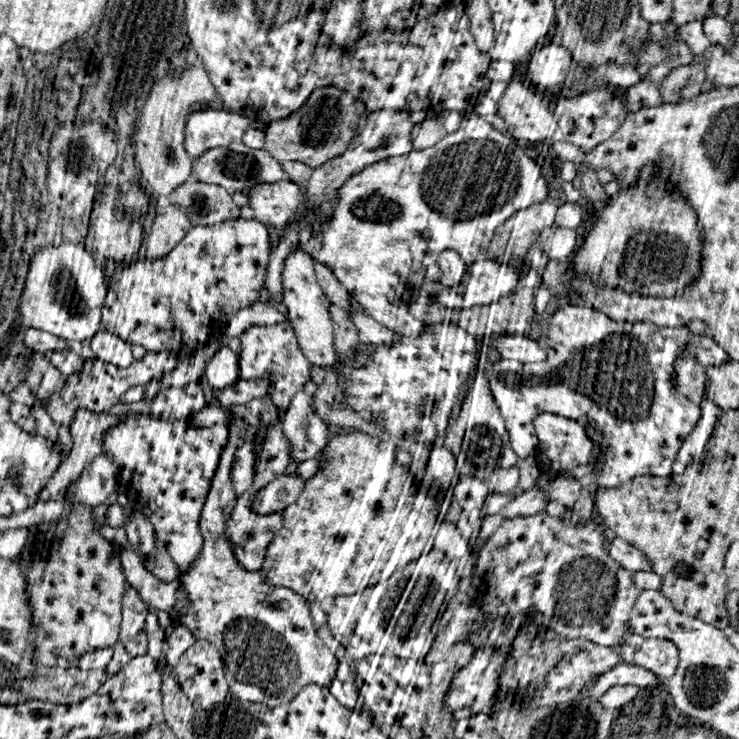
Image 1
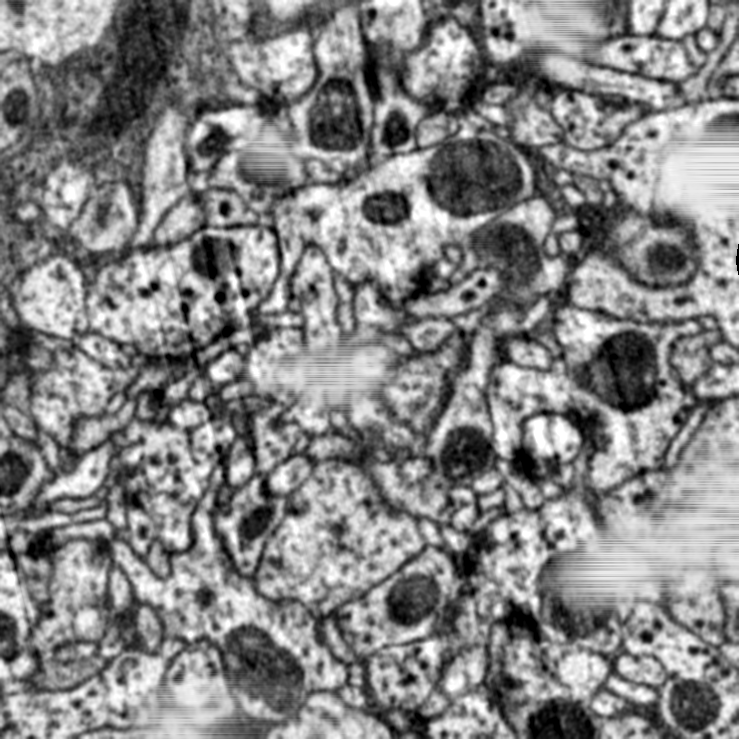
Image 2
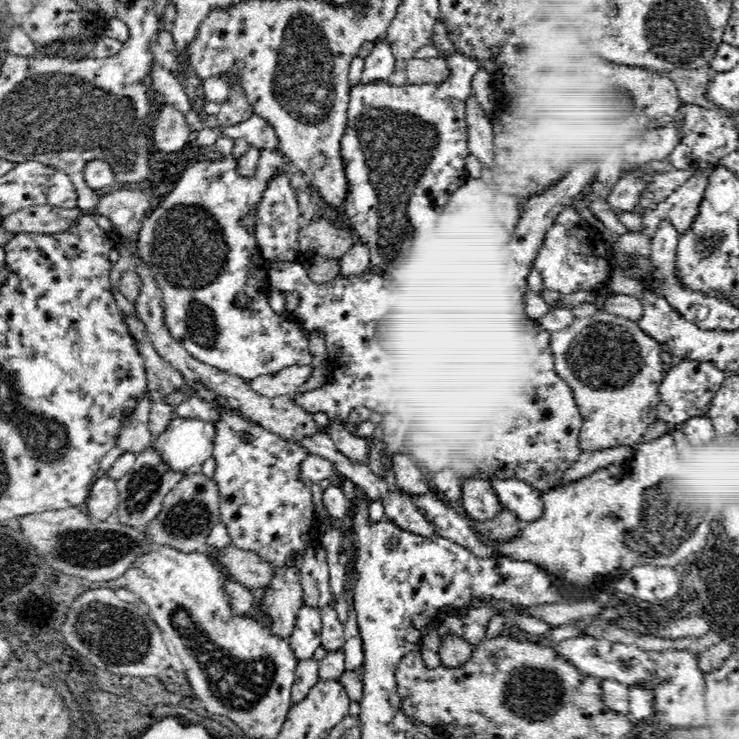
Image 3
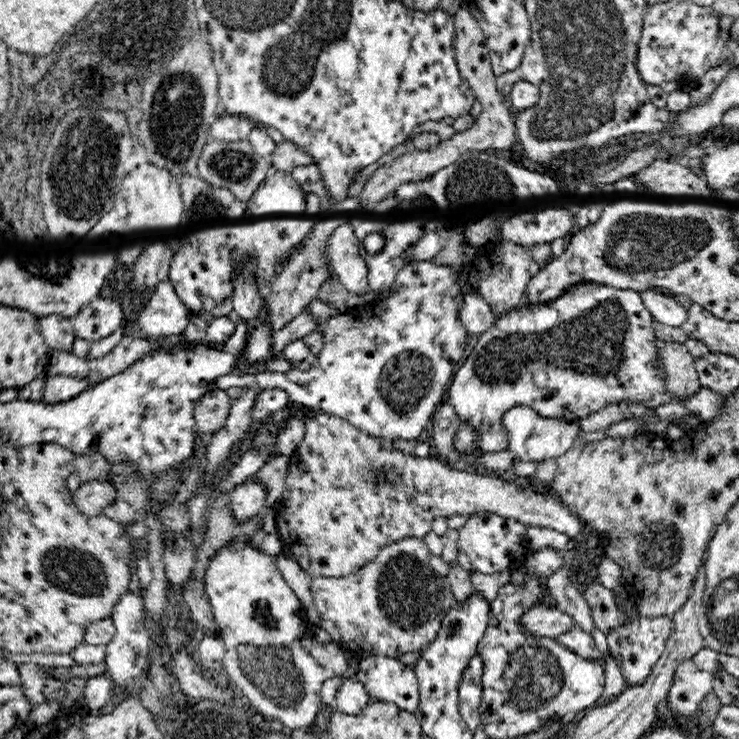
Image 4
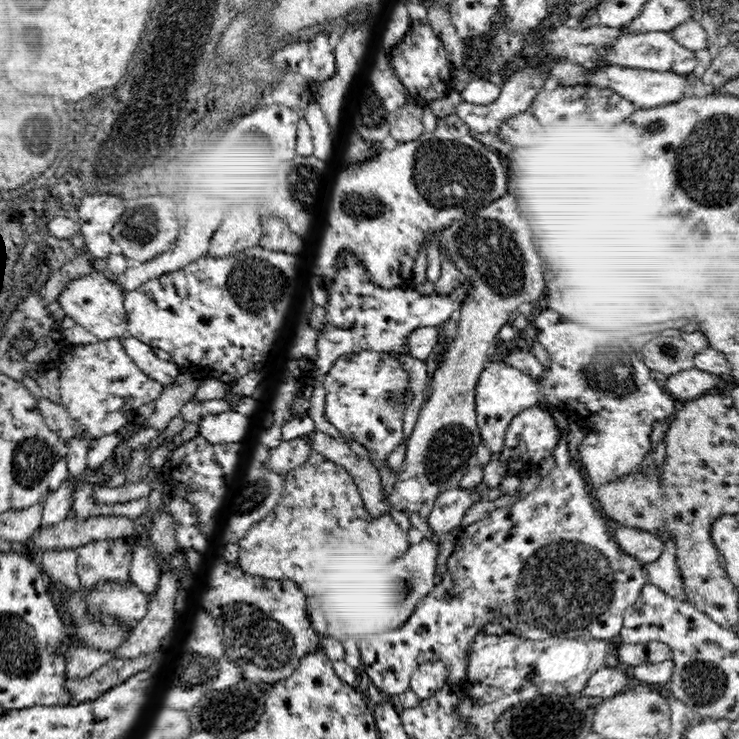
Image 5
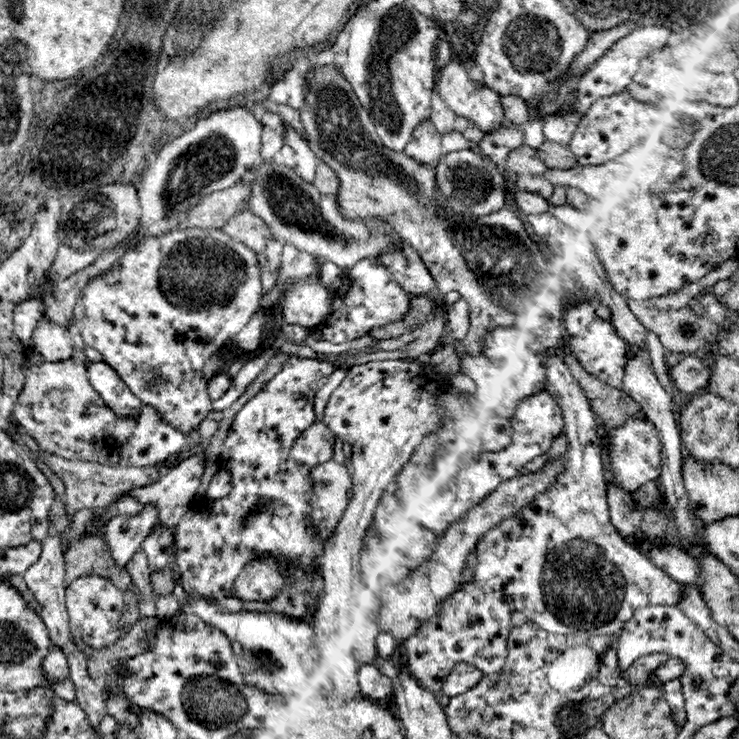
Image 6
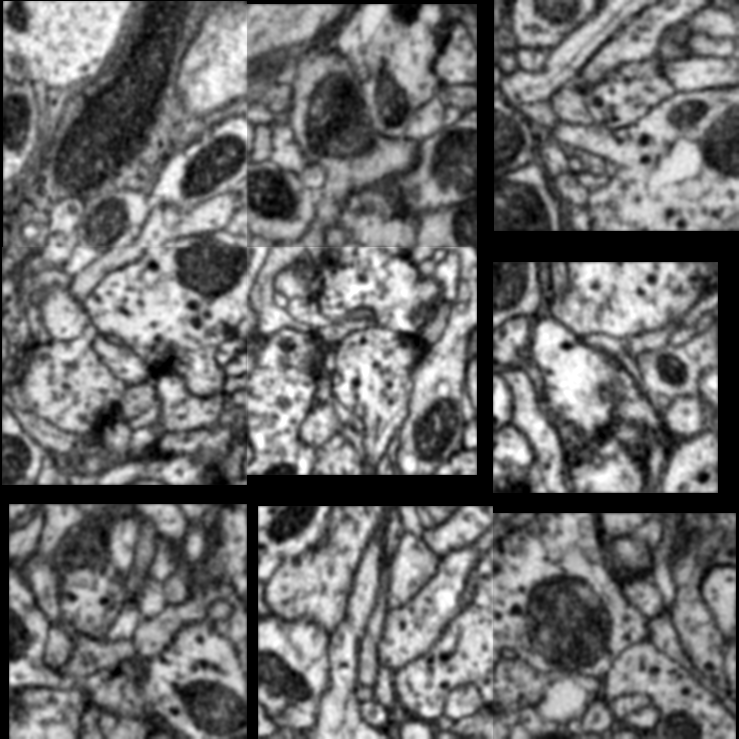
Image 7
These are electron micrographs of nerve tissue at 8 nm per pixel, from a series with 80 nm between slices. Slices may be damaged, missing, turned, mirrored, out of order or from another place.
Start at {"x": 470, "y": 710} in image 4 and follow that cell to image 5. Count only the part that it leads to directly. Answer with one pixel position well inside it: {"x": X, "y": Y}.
{"x": 427, "y": 680}

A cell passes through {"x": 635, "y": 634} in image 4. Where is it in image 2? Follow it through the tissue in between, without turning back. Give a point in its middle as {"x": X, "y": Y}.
{"x": 647, "y": 671}

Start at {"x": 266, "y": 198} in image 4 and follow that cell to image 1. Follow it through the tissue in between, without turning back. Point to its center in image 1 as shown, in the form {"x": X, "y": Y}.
{"x": 393, "y": 217}

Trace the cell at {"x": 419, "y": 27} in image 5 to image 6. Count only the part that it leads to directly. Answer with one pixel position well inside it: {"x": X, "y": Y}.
{"x": 467, "y": 98}

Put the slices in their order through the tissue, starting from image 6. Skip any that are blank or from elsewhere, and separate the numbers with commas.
6, 7, 5, 2, 1, 3, 4

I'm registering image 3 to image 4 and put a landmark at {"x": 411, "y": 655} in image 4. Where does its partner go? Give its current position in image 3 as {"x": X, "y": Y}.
{"x": 668, "y": 371}

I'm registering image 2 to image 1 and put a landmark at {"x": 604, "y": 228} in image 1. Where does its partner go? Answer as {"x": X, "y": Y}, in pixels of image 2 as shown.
{"x": 610, "y": 231}

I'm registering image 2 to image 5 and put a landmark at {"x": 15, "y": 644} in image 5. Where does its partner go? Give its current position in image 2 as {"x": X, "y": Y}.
{"x": 4, "y": 634}

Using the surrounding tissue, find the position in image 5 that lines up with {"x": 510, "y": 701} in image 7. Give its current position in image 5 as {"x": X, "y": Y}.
{"x": 487, "y": 676}

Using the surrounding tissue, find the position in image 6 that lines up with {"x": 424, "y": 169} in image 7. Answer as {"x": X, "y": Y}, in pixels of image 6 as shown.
{"x": 428, "y": 192}

